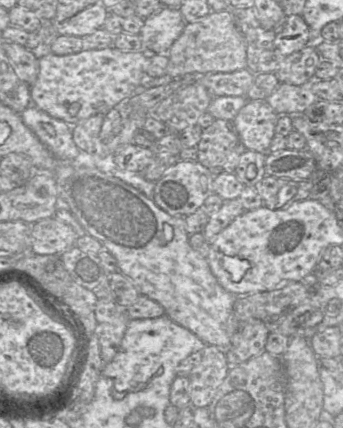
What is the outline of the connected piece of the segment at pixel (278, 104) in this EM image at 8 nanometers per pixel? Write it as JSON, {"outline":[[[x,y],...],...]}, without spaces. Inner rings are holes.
{"outline":[[[312,83],[279,84],[266,103],[280,115],[300,115],[316,102]]]}

